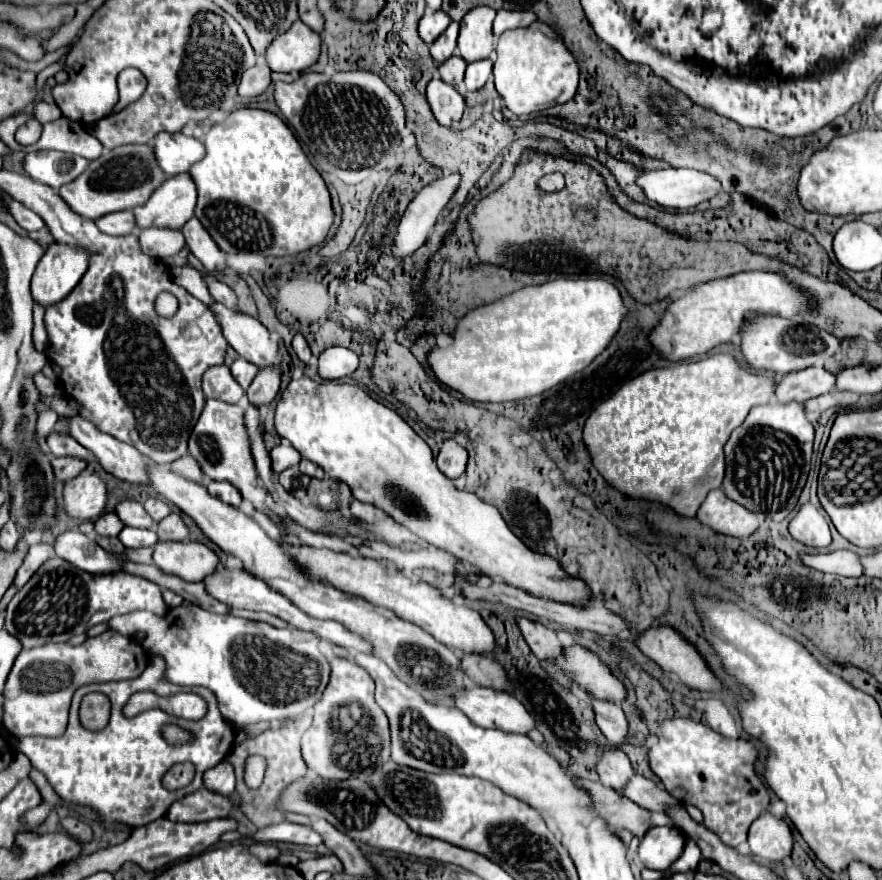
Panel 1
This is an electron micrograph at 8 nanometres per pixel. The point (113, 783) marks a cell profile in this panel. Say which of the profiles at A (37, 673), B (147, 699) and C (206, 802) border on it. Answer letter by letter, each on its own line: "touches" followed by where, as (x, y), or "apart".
A: touches (71, 702)
B: touches (142, 711)
C: touches (183, 798)

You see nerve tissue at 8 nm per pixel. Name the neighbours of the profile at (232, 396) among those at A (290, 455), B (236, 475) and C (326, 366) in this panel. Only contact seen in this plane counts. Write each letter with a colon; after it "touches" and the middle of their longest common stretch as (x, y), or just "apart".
A: apart
B: touches (223, 401)
C: apart

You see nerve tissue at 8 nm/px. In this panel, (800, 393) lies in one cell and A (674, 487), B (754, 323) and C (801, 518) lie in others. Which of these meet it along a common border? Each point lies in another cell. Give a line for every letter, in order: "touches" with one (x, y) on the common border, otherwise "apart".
A: touches (775, 388)
B: touches (800, 369)
C: apart

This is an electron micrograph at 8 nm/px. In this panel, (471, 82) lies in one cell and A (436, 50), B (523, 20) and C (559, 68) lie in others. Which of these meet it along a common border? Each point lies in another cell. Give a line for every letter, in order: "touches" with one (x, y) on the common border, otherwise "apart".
A: apart
B: apart
C: touches (492, 66)

